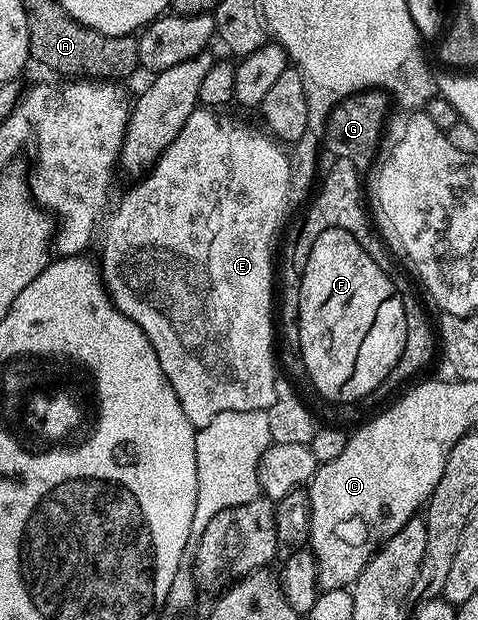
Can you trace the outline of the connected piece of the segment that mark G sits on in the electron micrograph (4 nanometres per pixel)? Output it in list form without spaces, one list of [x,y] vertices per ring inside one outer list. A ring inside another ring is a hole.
[[[372,88],[349,95],[332,108],[321,135],[319,157],[321,178],[333,177],[331,170],[334,170],[339,162],[348,161],[355,170],[355,180],[366,181],[387,118],[389,104],[391,105],[391,100],[386,91]]]

